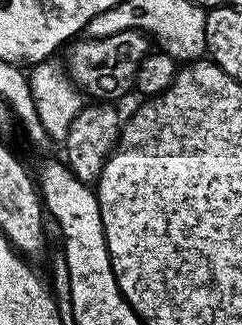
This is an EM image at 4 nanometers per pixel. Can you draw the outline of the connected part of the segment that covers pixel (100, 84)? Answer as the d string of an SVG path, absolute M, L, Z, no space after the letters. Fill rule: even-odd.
M120 31L98 39L85 37L77 42L72 44L71 78L82 92L89 94L90 91L93 94L90 96L101 101L118 101L117 99L123 98L128 91L134 90L133 82L139 73L139 65L143 65L151 50L150 36L144 31Z

